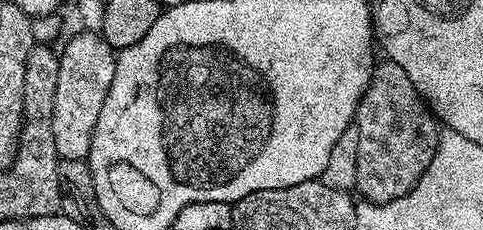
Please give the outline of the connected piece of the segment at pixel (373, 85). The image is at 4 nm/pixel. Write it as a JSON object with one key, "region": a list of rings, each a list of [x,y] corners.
{"region":[[[387,60],[377,61],[372,71],[372,78],[368,81],[368,87],[364,89],[364,95],[360,98],[360,103],[356,109],[354,125],[358,132],[358,174],[356,176],[355,189],[360,190],[359,197],[370,202],[389,202],[396,200],[398,196],[404,196],[406,192],[410,192],[410,188],[414,188],[414,184],[422,176],[422,172],[426,172],[426,168],[430,168],[430,160],[434,160],[436,155],[436,145],[440,142],[441,131],[436,130],[438,127],[437,119],[428,108],[427,102],[421,98],[420,93],[414,88],[414,84],[410,84],[410,76],[406,76],[406,72],[401,66]]]}

